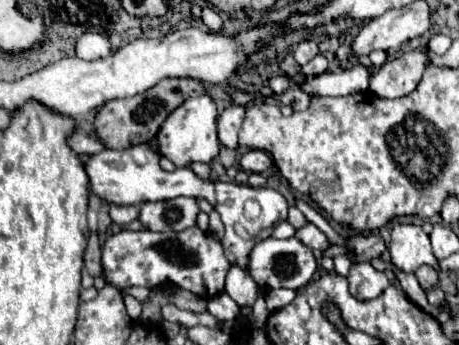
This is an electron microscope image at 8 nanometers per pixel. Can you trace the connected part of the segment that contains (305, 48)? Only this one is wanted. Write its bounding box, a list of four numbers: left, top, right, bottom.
[295,40,319,64]

